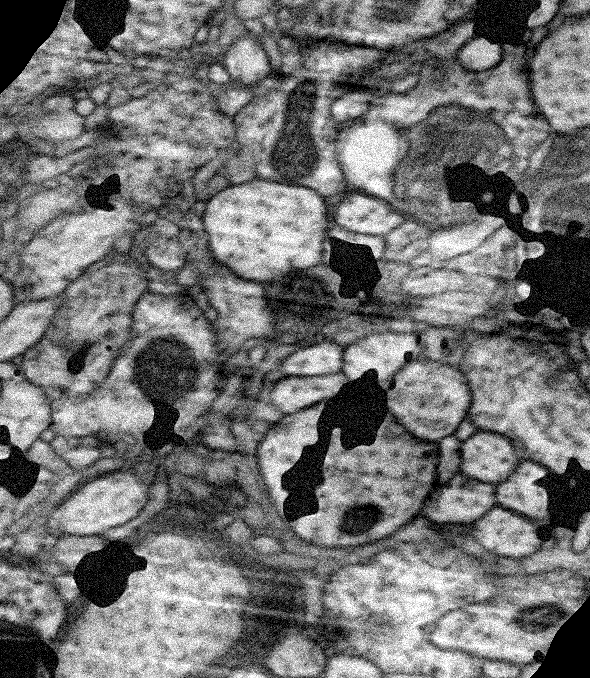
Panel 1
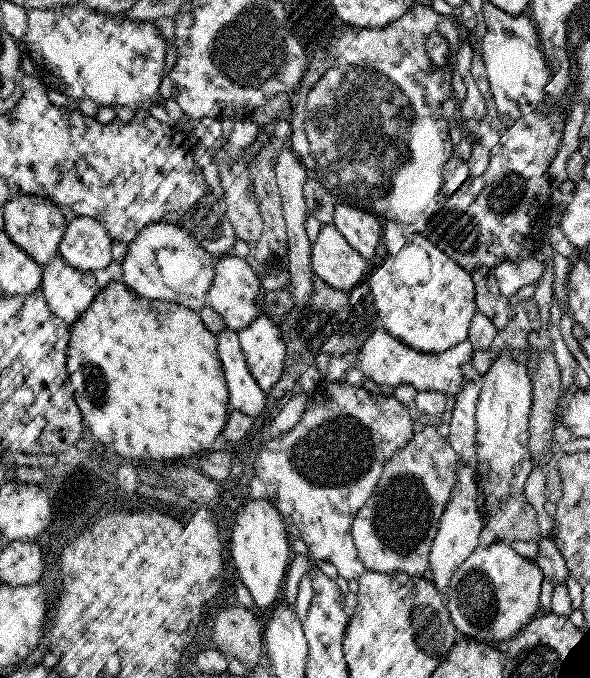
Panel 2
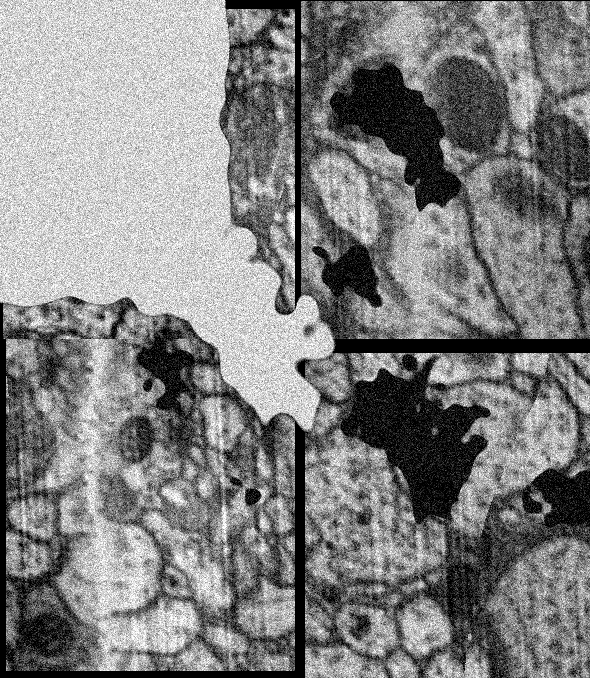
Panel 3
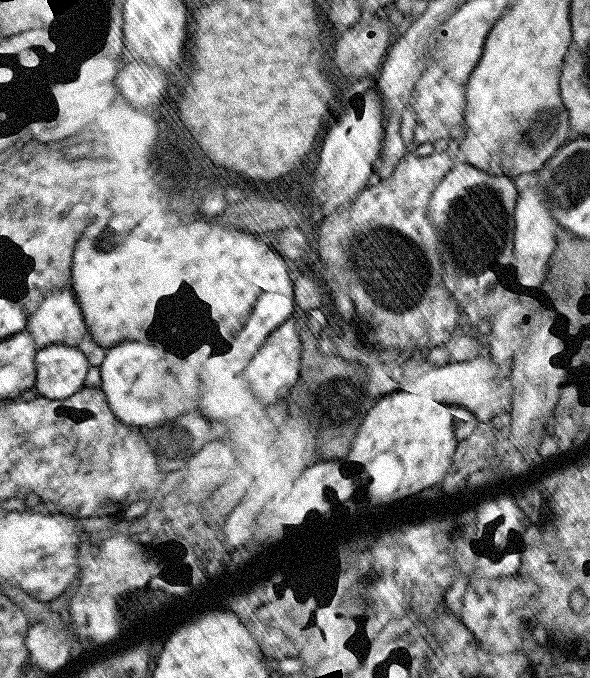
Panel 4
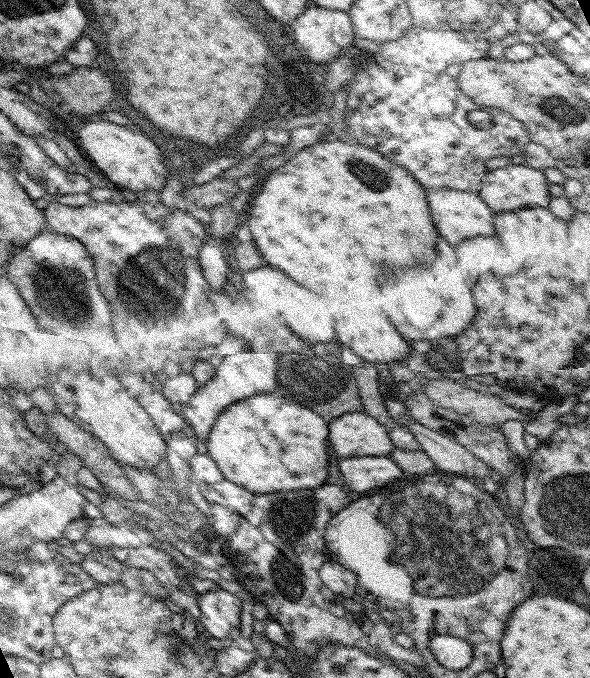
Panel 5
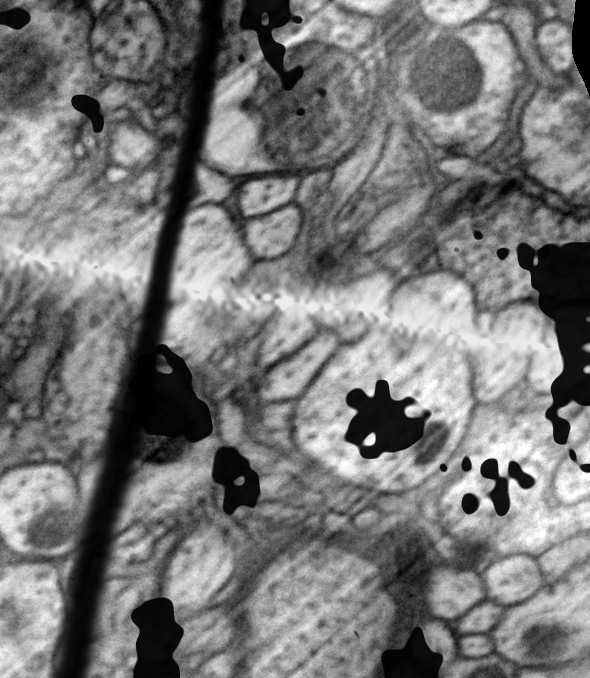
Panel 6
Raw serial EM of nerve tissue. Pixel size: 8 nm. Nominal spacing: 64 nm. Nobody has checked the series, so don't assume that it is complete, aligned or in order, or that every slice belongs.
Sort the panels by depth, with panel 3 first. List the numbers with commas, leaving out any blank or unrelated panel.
3, 4, 2, 5, 6, 1

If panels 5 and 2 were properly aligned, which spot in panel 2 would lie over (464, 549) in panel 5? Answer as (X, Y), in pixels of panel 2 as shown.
(351, 105)

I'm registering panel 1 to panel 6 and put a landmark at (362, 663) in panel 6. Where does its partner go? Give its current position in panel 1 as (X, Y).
(179, 661)

